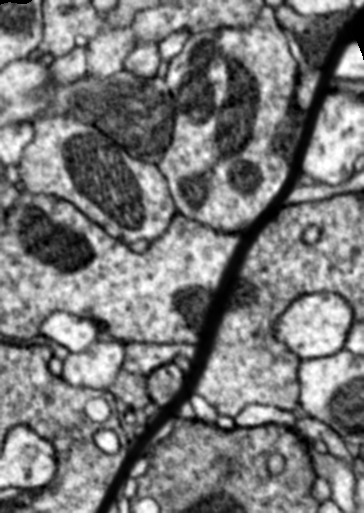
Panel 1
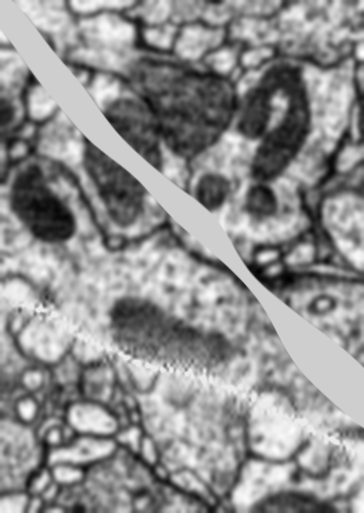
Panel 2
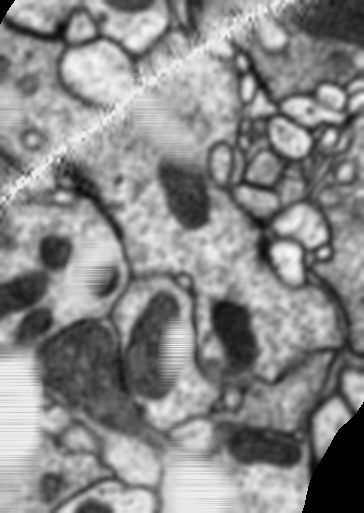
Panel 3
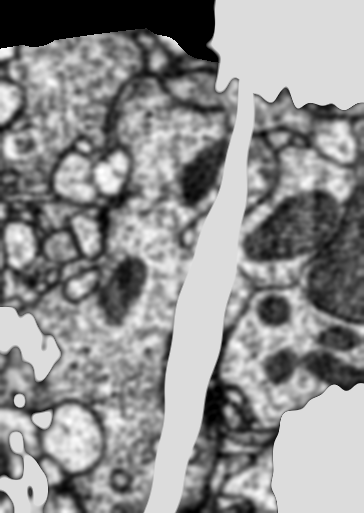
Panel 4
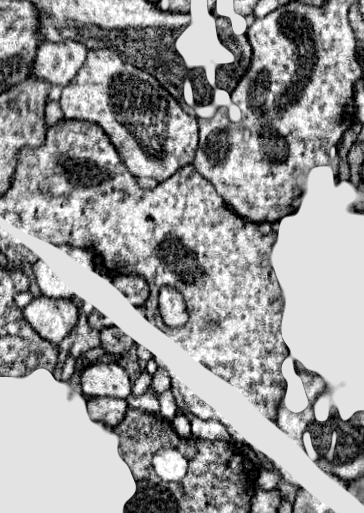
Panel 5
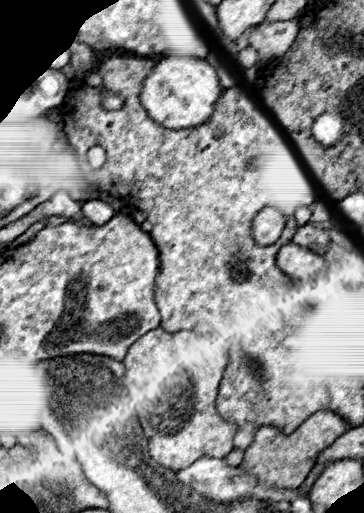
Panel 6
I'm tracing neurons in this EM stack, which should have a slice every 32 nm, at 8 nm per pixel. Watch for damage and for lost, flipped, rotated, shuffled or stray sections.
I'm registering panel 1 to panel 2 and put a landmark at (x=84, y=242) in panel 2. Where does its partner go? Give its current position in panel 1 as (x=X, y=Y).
(x=109, y=257)

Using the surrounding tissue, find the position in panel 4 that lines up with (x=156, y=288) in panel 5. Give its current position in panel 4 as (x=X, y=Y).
(x=97, y=266)

